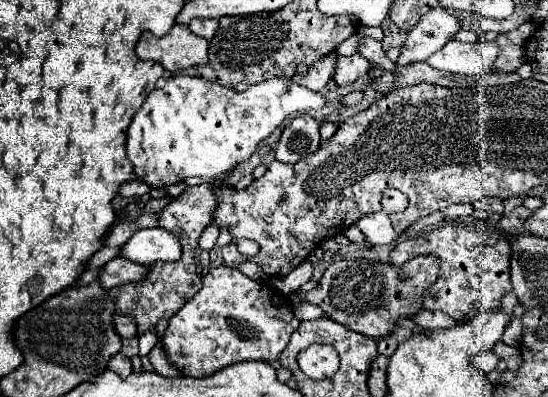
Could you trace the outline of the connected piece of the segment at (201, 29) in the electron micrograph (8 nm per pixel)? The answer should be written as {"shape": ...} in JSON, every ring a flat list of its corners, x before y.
{"shape":[[191,20,189,22,191,32,195,32,197,36,203,36,207,40,211,40,219,28,219,20]]}

